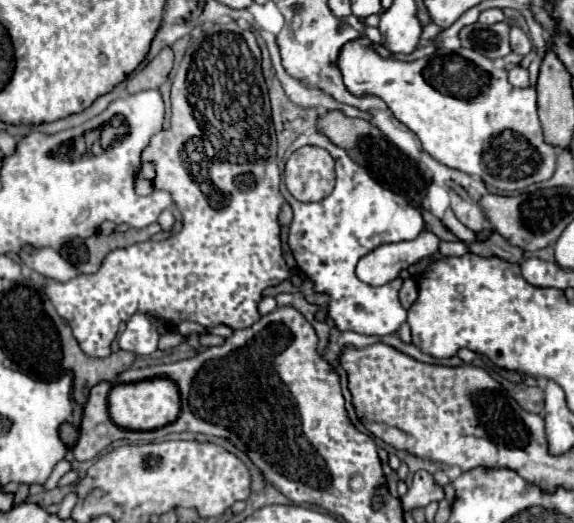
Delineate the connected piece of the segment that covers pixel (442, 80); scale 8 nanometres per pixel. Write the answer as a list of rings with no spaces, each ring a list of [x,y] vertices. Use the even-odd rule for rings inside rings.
[[[360,35],[356,37],[356,41],[348,41],[348,45],[344,45],[344,49],[340,49],[340,57],[336,59],[336,67],[340,69],[342,73],[342,81],[344,81],[344,87],[356,95],[356,97],[368,97],[368,95],[376,95],[380,97],[388,109],[392,111],[392,115],[402,123],[406,125],[410,131],[414,131],[424,147],[424,151],[428,155],[432,155],[436,161],[444,163],[446,167],[452,167],[452,169],[458,169],[458,171],[464,171],[468,175],[480,175],[484,179],[484,183],[496,187],[496,189],[502,189],[502,191],[516,191],[516,189],[524,189],[532,183],[538,183],[538,181],[546,181],[554,175],[556,171],[556,157],[558,157],[558,149],[554,145],[548,145],[544,141],[544,135],[542,135],[542,125],[540,125],[540,119],[538,119],[538,111],[536,111],[536,89],[534,87],[526,87],[526,89],[514,89],[510,83],[508,83],[508,77],[506,77],[506,69],[498,69],[494,65],[492,59],[480,55],[474,51],[474,55],[470,55],[468,51],[448,51],[444,47],[438,47],[436,53],[428,55],[428,57],[420,57],[420,59],[414,59],[414,61],[398,61],[398,59],[392,59],[392,57],[382,57],[376,53],[376,49],[372,47],[374,43],[368,41],[368,37]]]

